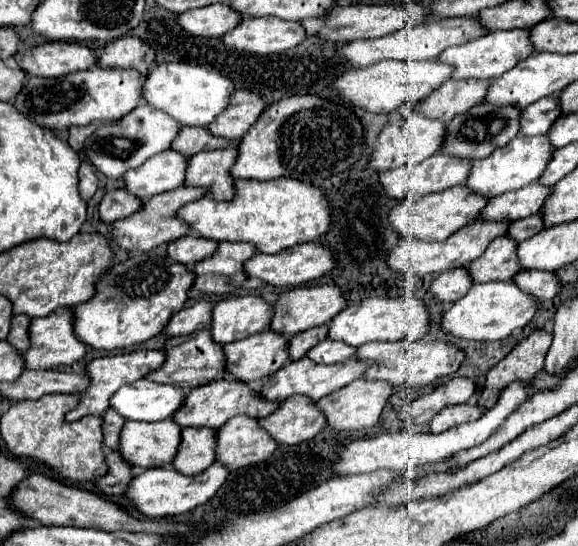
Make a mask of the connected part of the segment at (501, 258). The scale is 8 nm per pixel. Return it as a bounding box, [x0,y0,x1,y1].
[468,236,522,282]

